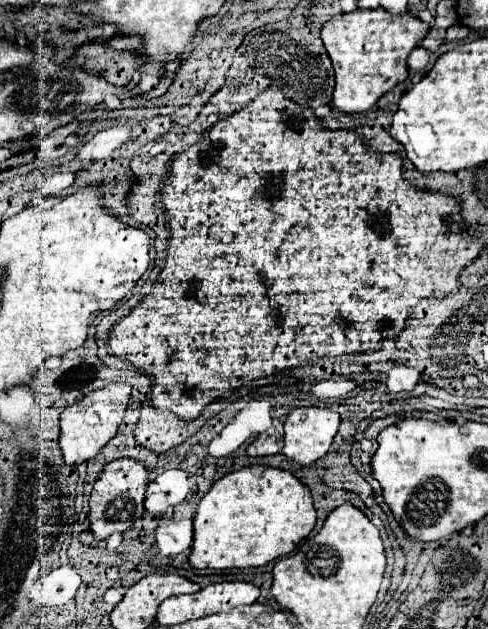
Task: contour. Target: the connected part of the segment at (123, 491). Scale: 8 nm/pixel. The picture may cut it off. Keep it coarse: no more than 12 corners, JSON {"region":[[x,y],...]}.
{"region":[[117,459],[89,499],[95,539],[123,533],[143,513],[147,469]]}

